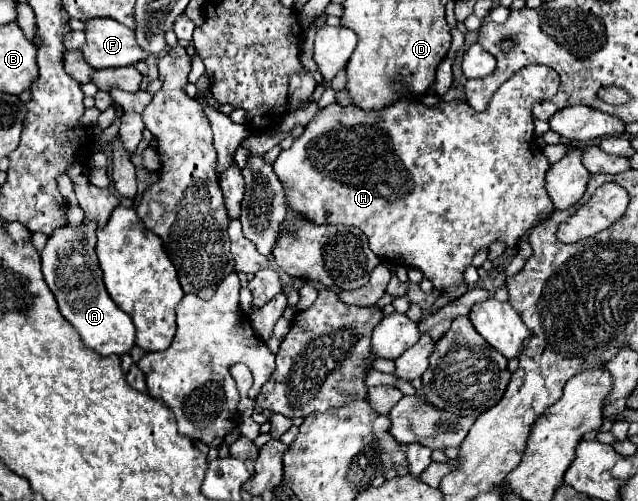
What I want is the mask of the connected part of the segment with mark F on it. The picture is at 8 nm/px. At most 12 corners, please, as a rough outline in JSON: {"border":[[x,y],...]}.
{"border":[[111,17],[85,21],[81,49],[93,69],[127,67],[147,53]]}

